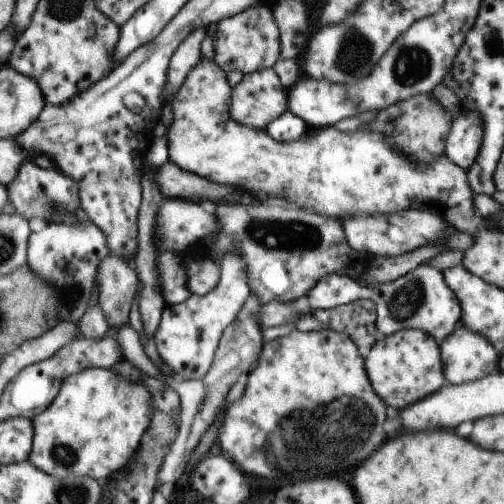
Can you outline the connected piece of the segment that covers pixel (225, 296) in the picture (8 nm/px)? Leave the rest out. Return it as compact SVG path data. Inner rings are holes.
M224 254L219 270L220 282L212 292L203 295L192 293L182 305L166 304L158 330L154 334L158 354L181 380L202 380L206 376L224 330L232 324L248 300L248 274L240 254Z

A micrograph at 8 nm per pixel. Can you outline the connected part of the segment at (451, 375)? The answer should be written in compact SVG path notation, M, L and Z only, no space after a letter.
M461 324L439 347L446 384L466 384L499 370L500 355L494 346Z

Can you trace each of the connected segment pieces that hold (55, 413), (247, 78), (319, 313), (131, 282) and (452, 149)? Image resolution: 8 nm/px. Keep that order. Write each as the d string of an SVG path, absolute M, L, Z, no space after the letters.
M88 367L80 374L72 374L60 387L58 396L38 416L32 419L34 436L29 461L46 474L55 477L90 477L100 482L125 469L138 452L140 438L150 428L154 416L152 396L144 382L130 382L116 374L115 368L104 370Z
M265 68L245 74L238 82L231 96L230 112L238 124L246 124L250 128L265 129L270 122L276 120L288 108L287 89L282 86L280 78L273 68Z
M360 299L331 309L315 309L313 316L320 322L322 330L333 330L347 334L352 342L356 343L364 358L368 356L368 352L380 337L376 326L376 305L370 300Z
M108 255L100 261L95 279L98 306L107 318L109 328L117 331L129 322L132 302L139 289L137 272L127 260Z
M462 112L453 119L446 138L445 157L465 171L474 164L484 136L482 120L474 112Z

